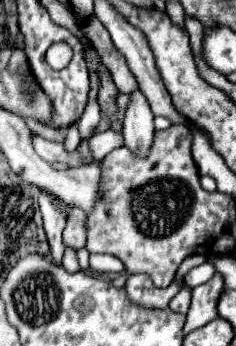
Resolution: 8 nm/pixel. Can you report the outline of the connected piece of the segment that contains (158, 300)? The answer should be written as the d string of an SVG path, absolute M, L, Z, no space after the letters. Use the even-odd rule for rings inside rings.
M130 275L126 281L128 299L144 309L166 309L170 299L180 291L180 285L172 281L168 287L158 289L148 275Z

